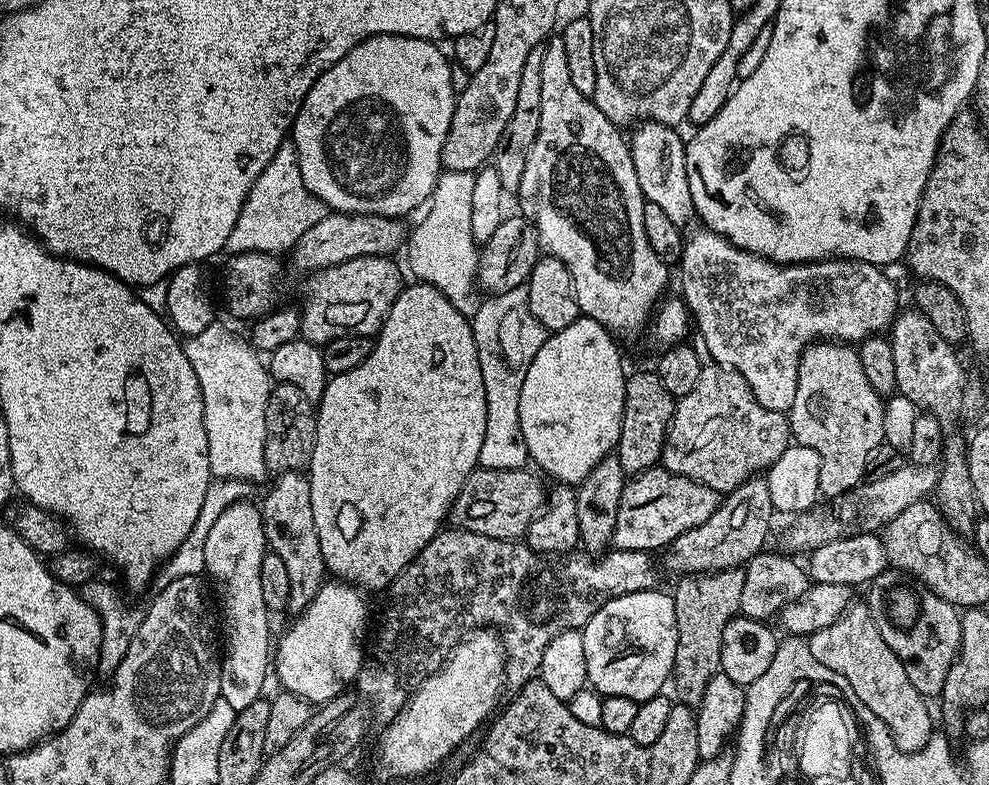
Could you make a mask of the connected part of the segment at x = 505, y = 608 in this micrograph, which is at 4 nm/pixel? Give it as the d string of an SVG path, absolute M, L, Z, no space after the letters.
M449 527L447 530L437 532L433 540L405 566L402 574L398 574L398 578L392 581L390 591L387 593L389 596L388 605L384 608L384 621L381 622L380 633L376 636L376 649L373 652L371 649L364 667L361 668L359 676L356 677L355 687L358 689L359 695L365 701L370 702L370 708L374 713L375 719L377 716L381 722L393 720L403 710L404 705L408 702L408 697L415 692L416 687L447 660L448 655L452 653L452 649L468 633L475 632L478 628L491 628L498 633L500 643L504 646L504 683L509 689L515 690L539 673L542 654L546 650L546 646L550 644L558 633L564 632L568 628L583 629L584 624L590 622L590 618L594 618L594 614L598 614L598 610L602 610L602 606L606 606L608 600L613 600L626 594L650 592L659 585L656 583L660 580L660 572L656 569L655 562L652 561L654 556L651 552L643 552L642 550L626 550L625 552L608 550L599 558L593 558L588 554L576 555L564 554L559 558L549 558L545 553L534 551L534 549L528 547L527 543L520 540L499 540L498 538L490 538L486 534L474 534L465 528Z

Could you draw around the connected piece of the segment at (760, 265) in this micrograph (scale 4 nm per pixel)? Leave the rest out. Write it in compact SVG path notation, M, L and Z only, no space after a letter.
M697 227L693 236L689 235L684 241L682 258L678 265L680 271L679 295L688 306L691 319L694 321L694 328L702 338L705 339L706 350L709 351L715 363L726 367L734 368L750 386L754 398L766 410L787 413L794 402L794 390L798 390L798 366L800 355L803 354L807 345L813 342L859 342L870 336L883 333L892 327L892 322L898 315L896 308L896 288L888 281L888 276L883 267L868 264L865 260L816 260L813 264L776 264L772 260L762 258L753 252L742 250L734 246L725 236L719 236L706 227Z

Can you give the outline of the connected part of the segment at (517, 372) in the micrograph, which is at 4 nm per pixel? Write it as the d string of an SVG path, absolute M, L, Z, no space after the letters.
M464 171L441 173L427 205L428 212L416 228L409 231L404 254L408 256L408 266L415 281L434 286L446 294L459 313L471 318L482 382L486 386L486 438L482 438L479 467L514 470L529 463L526 438L522 438L518 417L522 382L526 382L526 371L545 344L548 331L530 314L527 287L489 295L484 308L480 308L481 297L476 282L479 249L473 240L471 219L474 177L473 173Z

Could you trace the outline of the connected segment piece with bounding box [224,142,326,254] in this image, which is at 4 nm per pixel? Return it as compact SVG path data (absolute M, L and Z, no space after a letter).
M291 142L281 144L280 149L270 158L266 170L258 174L242 210L238 214L238 222L234 222L234 230L230 230L230 238L226 238L224 252L270 252L287 253L314 226L314 222L322 222L326 214L326 205L306 190L302 182L302 174L298 170L298 154Z

